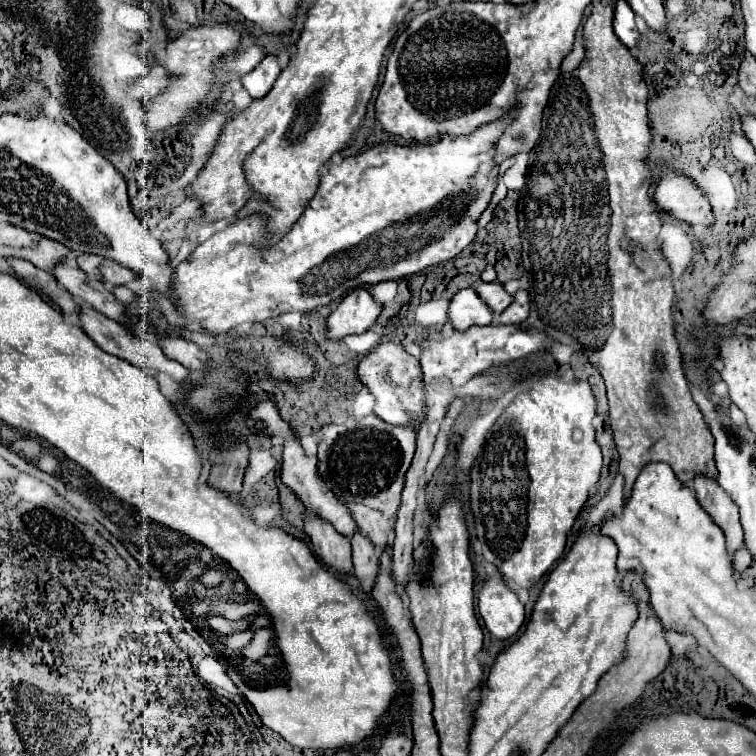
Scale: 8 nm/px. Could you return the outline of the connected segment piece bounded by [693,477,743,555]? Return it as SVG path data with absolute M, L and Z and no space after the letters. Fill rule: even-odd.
M695 477L693 487L701 507L723 529L727 537L727 549L733 555L743 545L743 527L739 525L739 507L735 505L735 501L731 501L731 497L727 497L727 493L723 493L723 487L717 483L717 479Z

